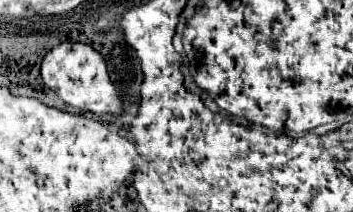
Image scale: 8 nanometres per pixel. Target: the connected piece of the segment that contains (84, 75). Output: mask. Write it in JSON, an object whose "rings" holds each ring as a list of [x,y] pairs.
{"rings":[[[65,42],[55,46],[41,64],[43,82],[59,94],[69,106],[91,112],[95,116],[121,116],[123,114],[123,98],[115,90],[109,80],[107,64],[103,56],[87,44],[81,42]]]}

